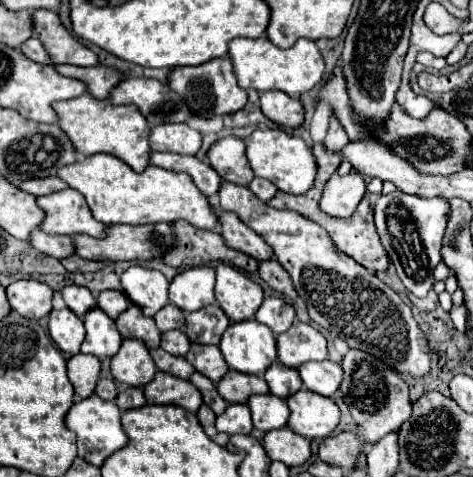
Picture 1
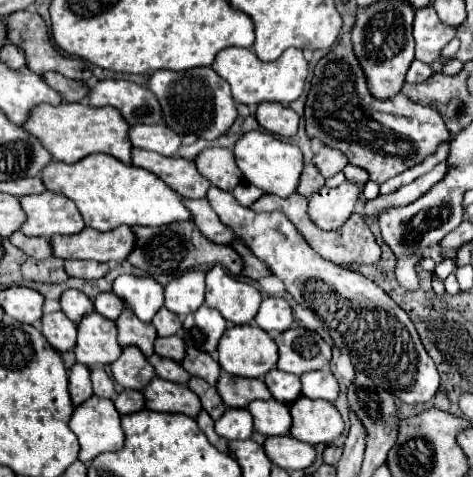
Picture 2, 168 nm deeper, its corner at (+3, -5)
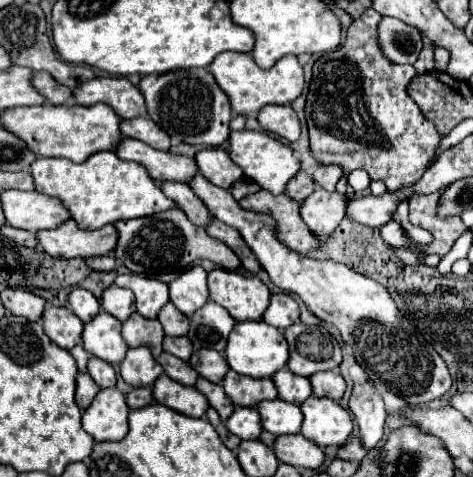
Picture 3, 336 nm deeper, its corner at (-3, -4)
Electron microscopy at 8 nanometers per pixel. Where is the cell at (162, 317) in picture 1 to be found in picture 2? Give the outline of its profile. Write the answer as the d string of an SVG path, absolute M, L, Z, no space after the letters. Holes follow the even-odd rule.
M162 307L162 309L154 315L152 325L156 327L158 337L170 337L170 335L176 335L176 333L182 329L180 317L174 315L172 311L168 311L166 307Z

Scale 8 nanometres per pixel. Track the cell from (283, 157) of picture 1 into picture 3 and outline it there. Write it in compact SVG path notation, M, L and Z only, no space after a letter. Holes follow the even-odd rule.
M252 130L232 132L230 134L230 158L244 170L244 176L258 182L260 188L272 194L284 194L286 184L300 170L300 160L294 156L294 150L266 132L252 132Z

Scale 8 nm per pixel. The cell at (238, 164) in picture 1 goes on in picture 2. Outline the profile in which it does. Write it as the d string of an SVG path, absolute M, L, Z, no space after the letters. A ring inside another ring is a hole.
M222 147L204 149L194 163L202 173L202 177L206 177L218 189L232 191L242 181L240 169L236 167L236 161L230 149L222 149Z

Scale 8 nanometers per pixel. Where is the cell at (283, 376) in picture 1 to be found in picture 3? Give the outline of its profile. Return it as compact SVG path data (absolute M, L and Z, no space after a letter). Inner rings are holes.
M282 368L280 372L276 372L272 376L272 382L278 388L278 398L292 404L302 404L312 394L310 380L304 376L292 374L288 368Z

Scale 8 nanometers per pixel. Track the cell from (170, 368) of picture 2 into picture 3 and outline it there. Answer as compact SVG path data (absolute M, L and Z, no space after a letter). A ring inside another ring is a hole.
M162 352L162 354L158 356L158 362L162 364L164 372L166 372L172 380L176 380L176 382L180 382L180 384L184 384L184 386L194 386L196 378L198 378L198 372L192 370L188 362L184 362L184 360L168 354L168 352Z

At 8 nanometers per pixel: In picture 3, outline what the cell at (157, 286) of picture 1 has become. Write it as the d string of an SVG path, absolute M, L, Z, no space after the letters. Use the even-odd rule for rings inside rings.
M118 276L116 284L122 288L130 288L136 294L136 310L142 316L156 318L162 306L168 302L168 286L156 278L144 276Z

